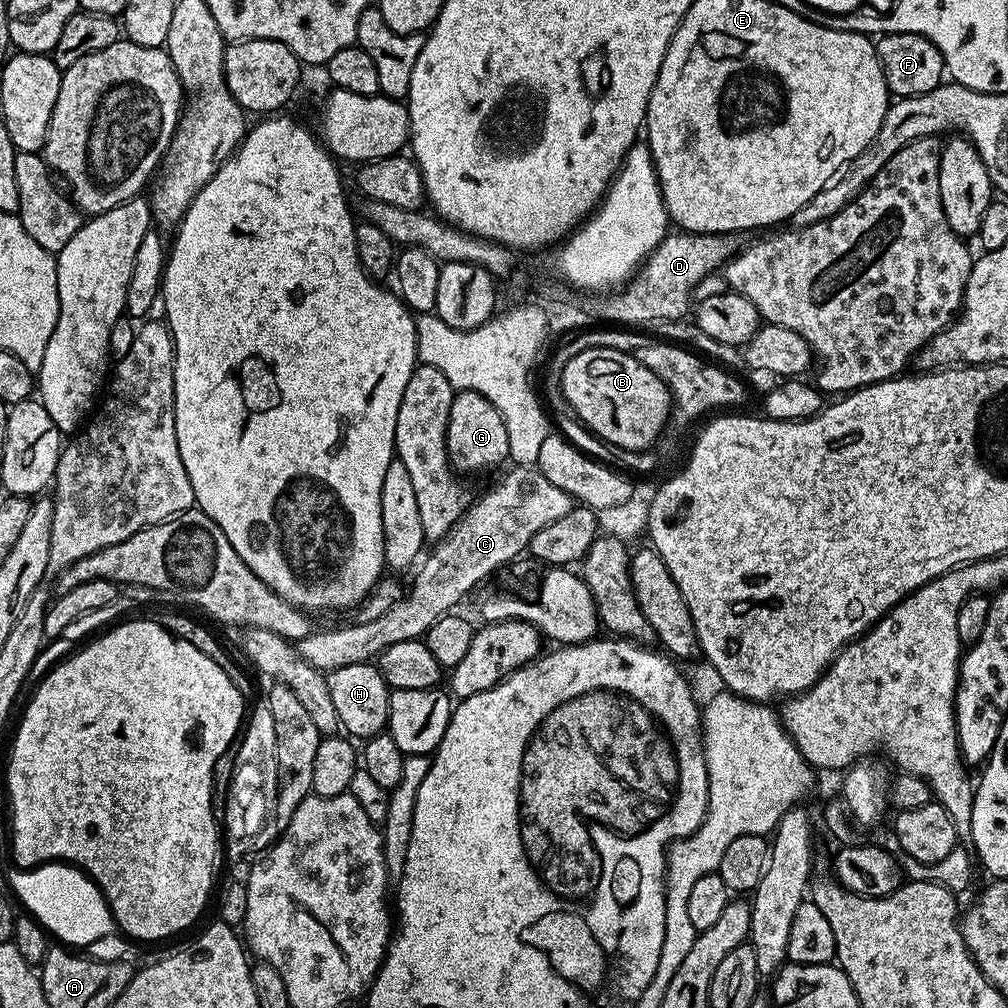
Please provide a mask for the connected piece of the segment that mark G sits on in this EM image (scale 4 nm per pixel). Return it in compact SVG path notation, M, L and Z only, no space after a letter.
M457 391L452 397L448 429L444 435L444 445L448 451L448 463L457 473L484 472L496 468L503 460L509 459L510 438L502 414L482 394Z

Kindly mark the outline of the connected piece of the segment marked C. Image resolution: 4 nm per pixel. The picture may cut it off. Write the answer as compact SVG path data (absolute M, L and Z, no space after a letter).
M516 466L511 469L485 496L480 496L469 505L460 520L446 533L441 540L435 541L432 553L423 557L422 563L415 569L416 577L412 580L412 589L405 591L400 601L386 614L382 614L374 622L357 624L349 622L345 628L330 628L326 632L314 630L311 635L295 641L294 647L300 657L310 666L325 674L351 664L367 664L375 661L384 648L394 646L394 642L419 640L424 633L438 622L438 618L449 615L452 608L471 588L476 588L491 572L503 569L513 560L523 557L528 552L528 543L538 530L550 526L550 522L558 522L558 518L566 518L574 507L574 496L554 486L536 466Z

